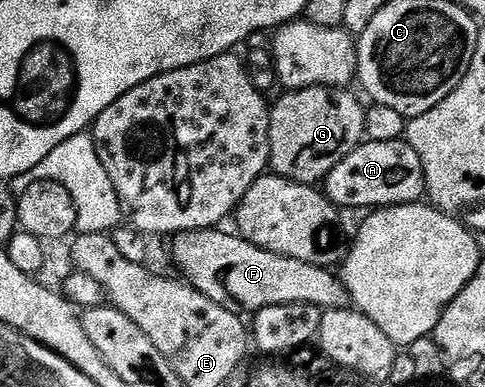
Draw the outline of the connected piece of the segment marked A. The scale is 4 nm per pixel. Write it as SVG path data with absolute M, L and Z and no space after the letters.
M407 139L394 141L368 140L358 145L322 182L327 203L341 210L364 208L375 210L395 204L415 204L426 196L422 158L408 145Z

